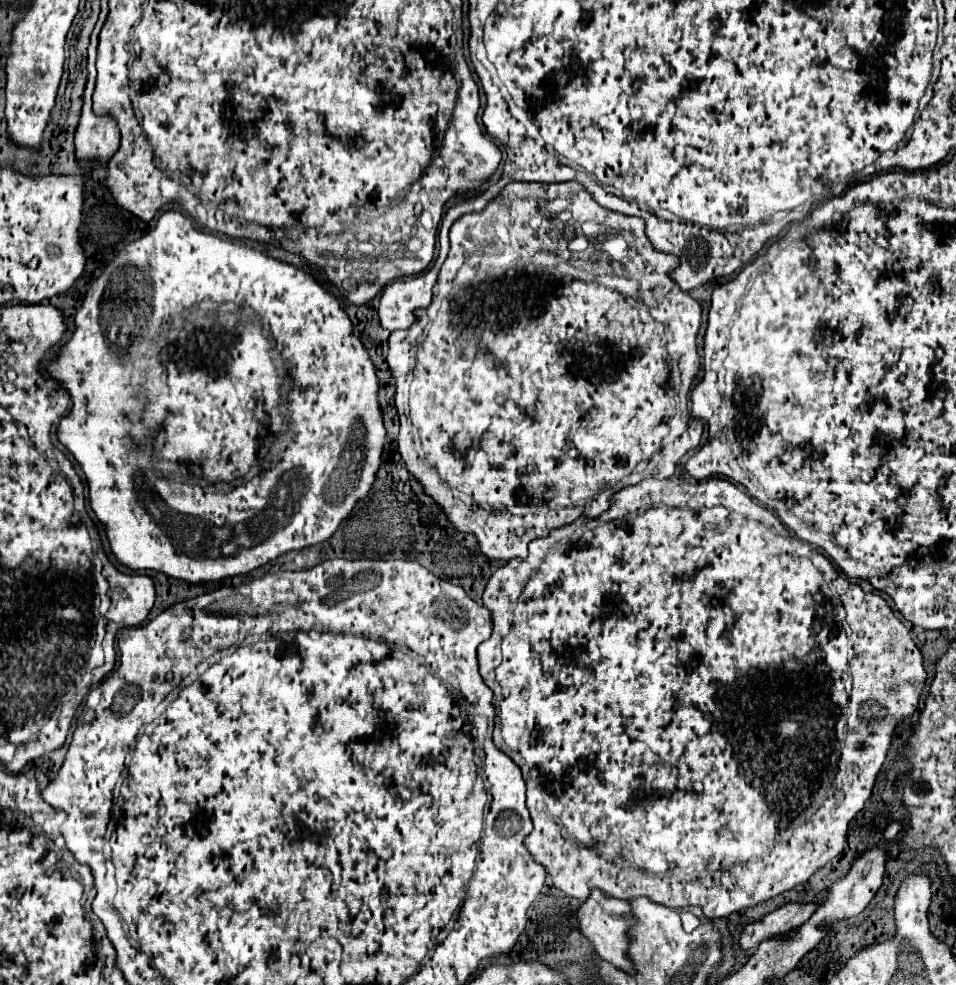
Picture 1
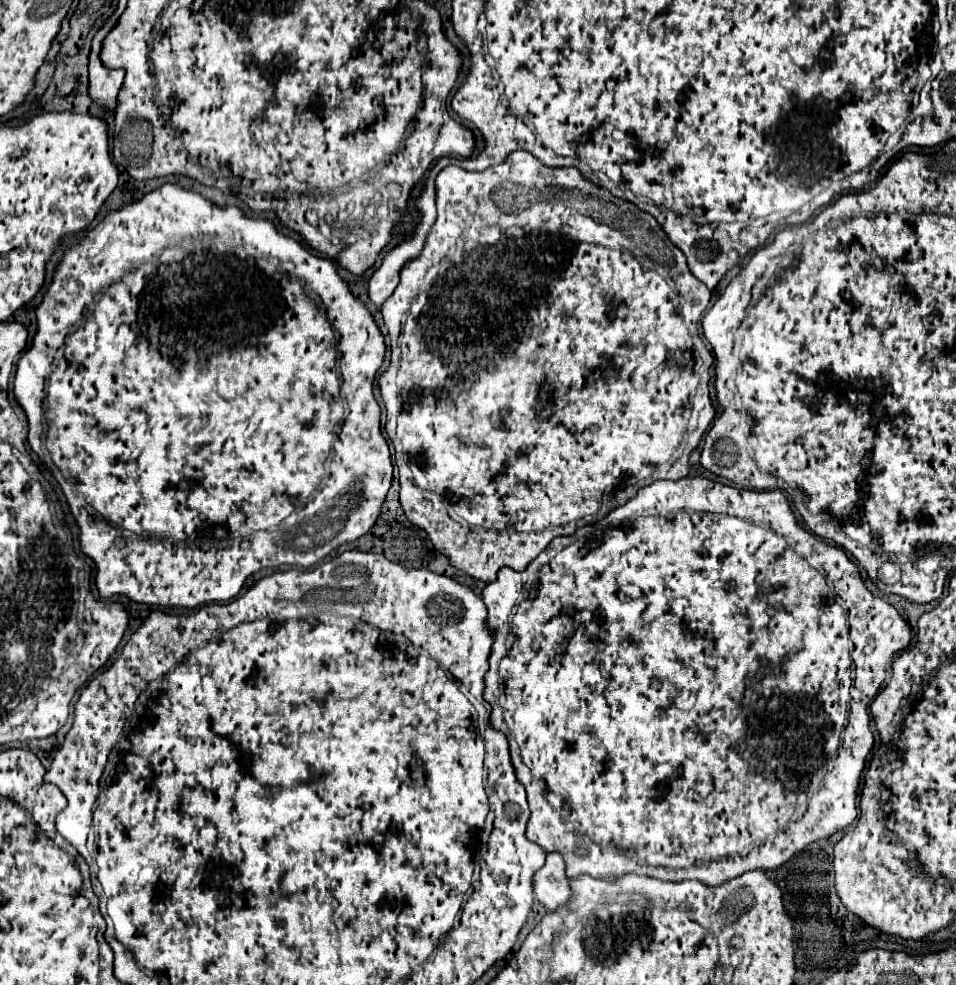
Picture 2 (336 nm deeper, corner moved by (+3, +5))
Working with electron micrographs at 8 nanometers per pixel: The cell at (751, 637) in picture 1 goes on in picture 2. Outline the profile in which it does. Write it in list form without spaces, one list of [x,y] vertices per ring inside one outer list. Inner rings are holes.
[[[683,477],[679,481],[655,481],[643,489],[639,489],[639,493],[627,501],[625,505],[613,509],[607,517],[603,517],[599,523],[595,525],[585,525],[581,529],[577,529],[573,535],[561,535],[555,537],[547,549],[529,563],[529,567],[525,571],[515,571],[511,567],[501,567],[497,573],[497,579],[493,583],[487,583],[483,593],[481,593],[485,605],[487,605],[487,625],[493,631],[493,653],[491,653],[491,665],[497,667],[499,661],[499,701],[503,705],[505,711],[505,723],[509,727],[509,731],[513,733],[513,737],[519,743],[521,755],[513,759],[513,767],[517,771],[517,779],[523,783],[523,787],[527,789],[527,801],[531,807],[531,817],[527,823],[527,839],[539,843],[541,847],[545,847],[549,853],[557,851],[563,855],[565,865],[567,865],[567,877],[569,879],[577,879],[581,875],[587,875],[587,871],[591,871],[591,877],[595,875],[603,875],[603,871],[599,871],[599,867],[603,867],[603,863],[599,863],[599,859],[591,859],[591,855],[587,855],[587,851],[563,851],[563,819],[567,819],[567,823],[571,823],[571,827],[575,827],[575,831],[579,831],[579,835],[587,835],[587,839],[591,839],[591,843],[599,843],[599,847],[615,847],[615,851],[619,851],[619,855],[627,855],[627,859],[635,859],[635,863],[647,863],[647,867],[643,867],[643,877],[651,877],[651,875],[659,875],[659,871],[667,871],[667,881],[687,881],[687,879],[697,879],[703,885],[709,887],[717,887],[721,883],[727,883],[731,879],[735,879],[737,875],[745,873],[745,871],[753,871],[753,869],[761,869],[761,871],[775,871],[779,869],[783,863],[787,863],[795,853],[803,851],[809,843],[815,843],[819,839],[831,837],[833,833],[849,827],[855,817],[857,817],[857,805],[855,805],[855,797],[857,797],[857,787],[859,787],[859,777],[861,771],[865,767],[865,759],[873,749],[873,731],[871,731],[871,715],[869,715],[869,705],[871,701],[879,695],[881,685],[885,679],[891,678],[893,663],[893,655],[899,655],[899,651],[909,647],[911,641],[911,633],[907,623],[901,619],[901,615],[897,613],[897,609],[889,603],[885,603],[881,597],[871,595],[871,591],[863,585],[859,569],[853,561],[849,561],[849,557],[845,555],[843,549],[827,545],[823,541],[819,541],[815,535],[811,535],[807,529],[797,525],[797,519],[785,499],[785,495],[781,491],[755,491],[755,489],[741,489],[735,485],[727,485],[727,483],[719,483],[719,481],[707,481],[701,477]],[[699,511],[699,513],[697,513]],[[739,515],[739,517],[735,517]],[[751,519],[751,521],[745,521]],[[757,523],[765,523],[765,527],[757,525]],[[773,529],[773,531],[771,531]],[[779,531],[779,533],[777,533]],[[781,535],[787,535],[781,537]],[[795,539],[795,541],[791,541]],[[585,541],[589,545],[589,557],[585,557]],[[561,543],[569,543],[563,545]],[[795,543],[799,543],[799,551],[795,547]],[[601,553],[601,555],[599,555]],[[545,563],[545,565],[543,565]],[[593,563],[593,565],[591,565]],[[663,563],[667,563],[667,571],[663,571]],[[595,573],[595,575],[593,575]],[[663,575],[667,575],[667,579],[663,579]],[[601,579],[601,581],[599,581]],[[601,587],[601,591],[599,591]],[[601,593],[601,595],[599,595]],[[595,595],[595,597],[593,597]],[[517,599],[521,599],[517,603]],[[579,601],[579,605],[575,603]],[[515,605],[515,607],[513,607]],[[593,607],[593,609],[591,609]],[[513,609],[513,611],[511,611]],[[509,615],[511,615],[511,633],[509,633]],[[509,633],[509,643],[505,649],[505,635]],[[855,643],[855,645],[853,645]],[[841,649],[847,649],[847,655],[841,653]],[[855,649],[855,651],[853,651]],[[507,653],[507,655],[505,655]],[[505,655],[505,657],[503,657]],[[833,657],[833,663],[831,663]],[[854,667],[854,669],[852,668]],[[886,677],[886,678],[885,678]],[[549,699],[549,701],[547,701]],[[847,703],[849,703],[849,719],[847,719]],[[551,719],[555,719],[555,727],[551,723]],[[525,759],[525,763],[523,763]],[[545,761],[545,763],[543,763]],[[549,761],[555,763],[551,765]],[[575,761],[575,763],[573,763]],[[557,765],[557,767],[555,767]],[[531,769],[531,771],[529,771]],[[651,867],[659,867],[659,871],[651,871]]]

